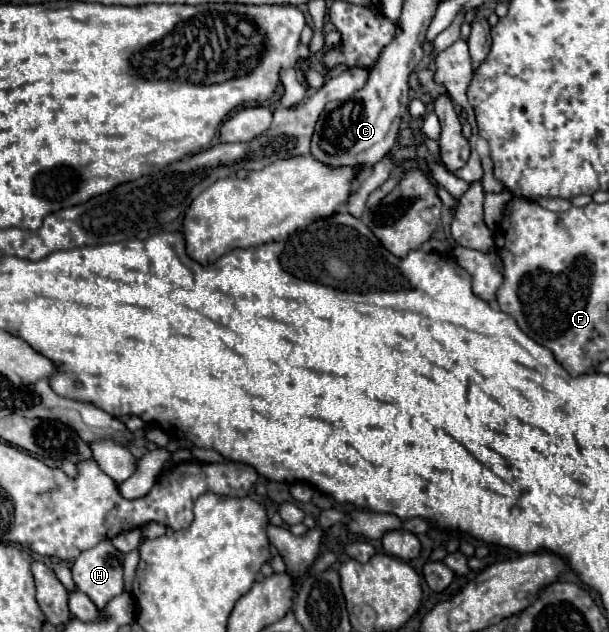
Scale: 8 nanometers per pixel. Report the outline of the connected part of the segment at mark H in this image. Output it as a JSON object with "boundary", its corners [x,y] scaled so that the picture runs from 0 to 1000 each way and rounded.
{"boundary":[[[167,854],[154,867],[138,870],[118,892],[125,930],[161,962],[171,962],[181,946],[204,937],[200,883],[181,854]]]}

